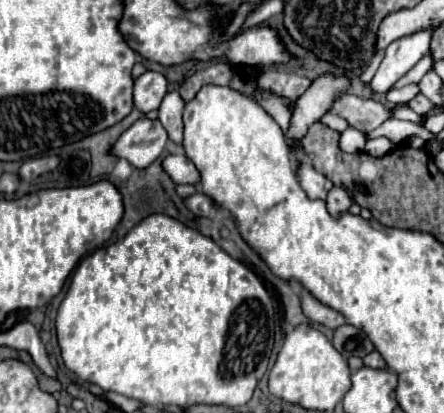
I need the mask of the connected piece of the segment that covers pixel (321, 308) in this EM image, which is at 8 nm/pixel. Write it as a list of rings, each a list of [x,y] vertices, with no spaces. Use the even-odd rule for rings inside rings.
[[[302,289],[302,297],[300,297],[300,303],[302,303],[302,311],[304,315],[310,319],[310,321],[316,321],[316,323],[322,323],[326,325],[328,329],[336,329],[340,325],[346,323],[344,315],[326,307],[324,303],[320,303],[318,299],[314,299],[306,289]]]

